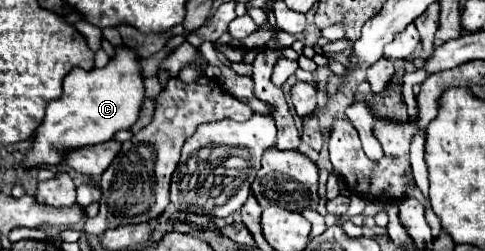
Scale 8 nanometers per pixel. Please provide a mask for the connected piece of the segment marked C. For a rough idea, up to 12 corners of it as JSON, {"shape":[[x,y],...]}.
{"shape":[[132,49],[72,69],[24,169],[130,129],[144,103]]}

